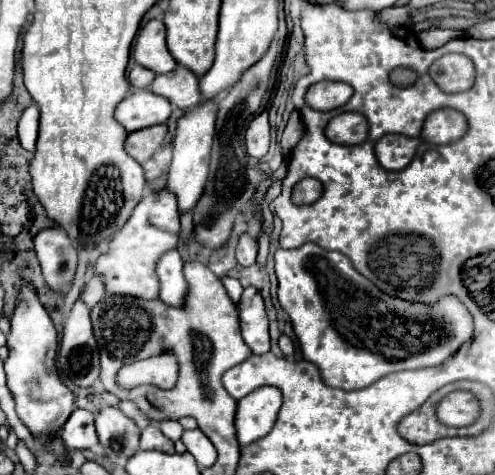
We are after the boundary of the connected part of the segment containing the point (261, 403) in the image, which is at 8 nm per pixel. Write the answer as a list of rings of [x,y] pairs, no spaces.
[[[274,386],[260,387],[238,401],[236,433],[240,445],[248,445],[270,433],[282,402],[282,393]]]

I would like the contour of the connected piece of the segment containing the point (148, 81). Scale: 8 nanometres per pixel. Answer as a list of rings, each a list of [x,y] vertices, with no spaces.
[[[134,65],[132,71],[128,73],[130,85],[136,87],[136,89],[148,89],[148,85],[152,85],[154,77],[156,77],[156,75],[154,75],[150,69],[144,69],[142,65]]]

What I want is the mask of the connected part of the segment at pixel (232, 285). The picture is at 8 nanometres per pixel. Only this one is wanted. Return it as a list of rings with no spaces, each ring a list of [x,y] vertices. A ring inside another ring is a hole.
[[[222,277],[222,283],[228,291],[228,295],[234,299],[234,303],[238,303],[240,299],[240,293],[242,293],[242,287],[240,287],[240,281],[238,279],[232,279],[232,277]]]

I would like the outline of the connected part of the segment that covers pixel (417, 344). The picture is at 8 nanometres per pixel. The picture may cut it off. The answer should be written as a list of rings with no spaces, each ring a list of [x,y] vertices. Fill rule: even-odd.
[[[306,243],[298,249],[278,249],[274,253],[276,277],[278,277],[278,301],[290,315],[295,338],[306,361],[312,361],[328,387],[336,389],[364,389],[380,377],[402,369],[424,369],[444,363],[454,355],[460,345],[472,337],[472,315],[466,305],[454,297],[444,295],[432,307],[424,303],[404,301],[382,293],[372,281],[362,277],[346,255],[338,251],[326,251],[314,243]]]

